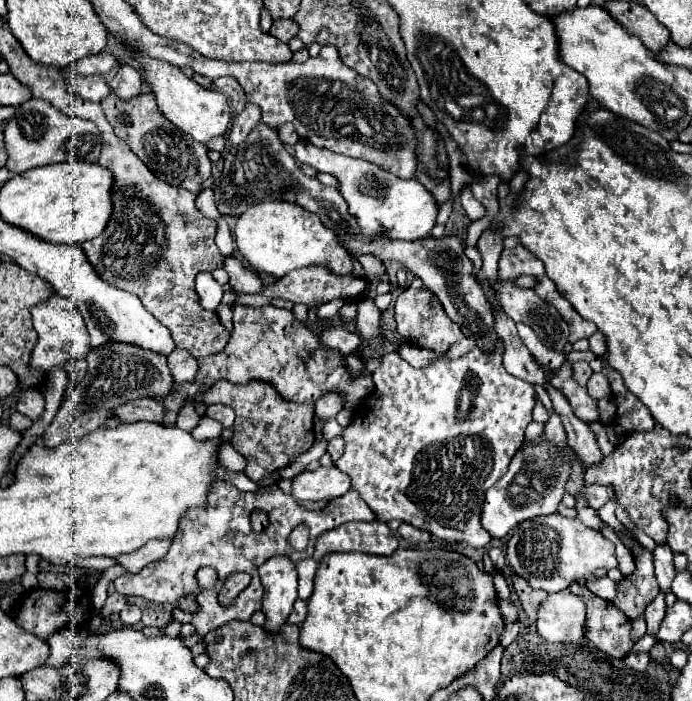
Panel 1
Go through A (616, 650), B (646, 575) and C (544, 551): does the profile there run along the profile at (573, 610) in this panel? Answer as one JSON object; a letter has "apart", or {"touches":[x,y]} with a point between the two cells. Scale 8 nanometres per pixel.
{"A":{"touches":[587,618]},"B":"apart","C":{"touches":[560,591]}}

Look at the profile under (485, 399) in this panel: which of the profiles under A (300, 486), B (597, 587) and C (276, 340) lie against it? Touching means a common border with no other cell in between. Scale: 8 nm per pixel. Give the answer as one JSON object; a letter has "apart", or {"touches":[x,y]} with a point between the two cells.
{"A":{"touches":[344,472]},"B":"apart","C":{"touches":[368,395]}}

